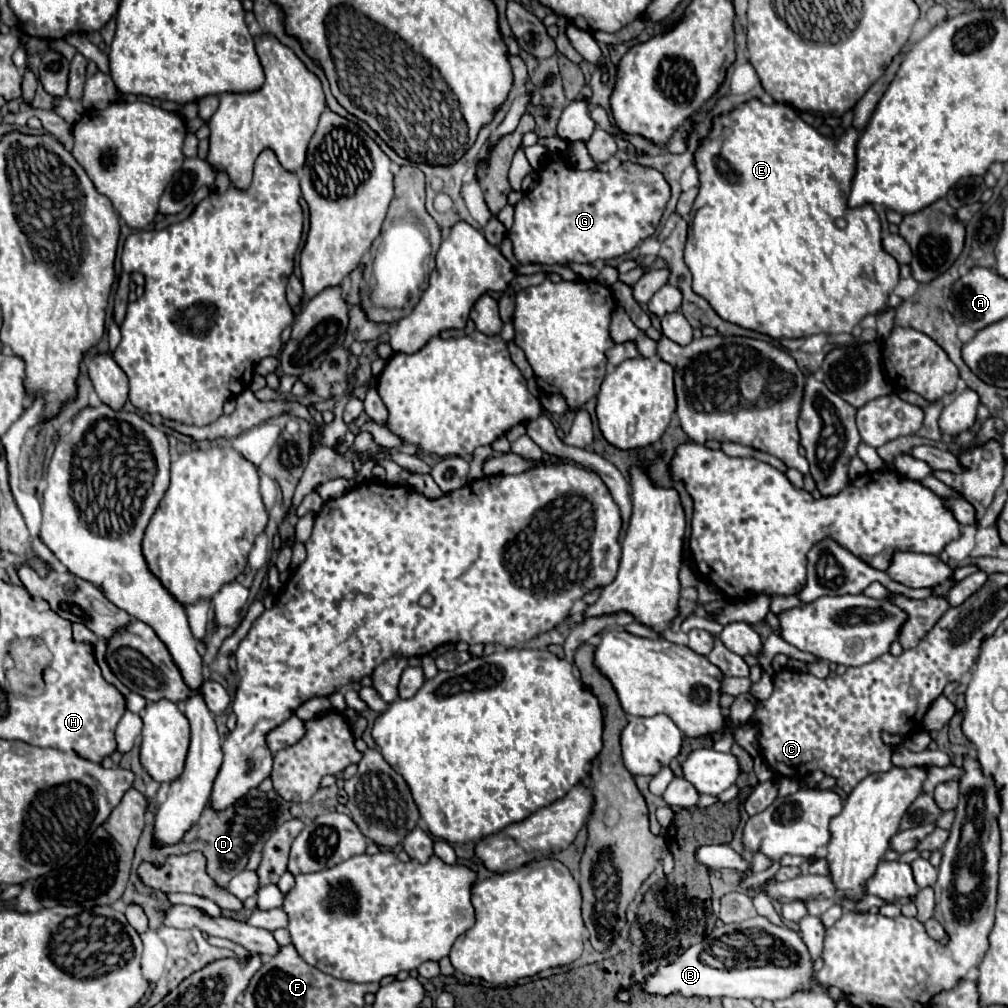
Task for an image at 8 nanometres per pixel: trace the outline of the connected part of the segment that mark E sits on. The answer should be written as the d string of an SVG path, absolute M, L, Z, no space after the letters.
M749 100L743 108L735 108L733 112L715 118L713 130L709 138L701 144L695 166L701 174L699 178L699 194L695 200L695 210L691 210L691 222L689 222L689 238L685 246L685 262L693 274L693 290L701 298L705 298L711 308L727 322L733 322L741 328L755 330L759 334L767 334L775 340L779 338L805 338L813 334L851 334L859 322L869 314L879 314L887 308L897 308L903 304L903 298L899 298L893 288L887 290L887 286L899 284L899 264L891 254L883 250L881 244L881 222L873 206L847 206L847 192L851 190L851 180L855 176L855 146L845 144L843 136L837 140L821 136L815 128L805 124L795 110L787 104L773 104L767 106L761 100Z

